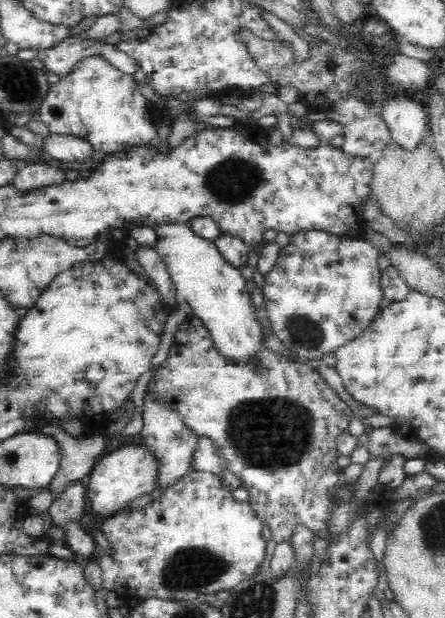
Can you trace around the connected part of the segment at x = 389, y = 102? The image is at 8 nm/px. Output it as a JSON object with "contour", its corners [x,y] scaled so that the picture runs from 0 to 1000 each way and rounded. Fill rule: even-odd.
{"contour":[[[903,149],[863,162],[856,186],[876,210],[885,233],[915,246],[933,246],[942,230],[964,222],[962,183],[951,172]]]}

